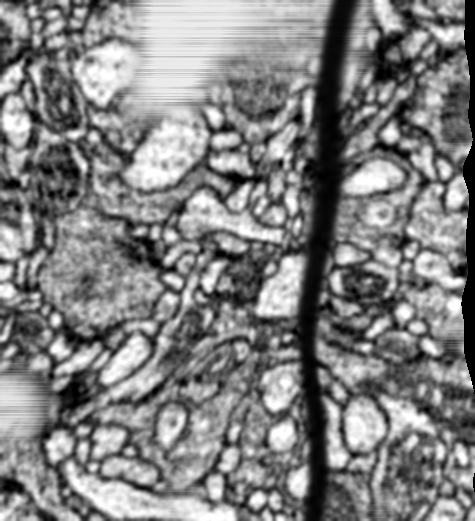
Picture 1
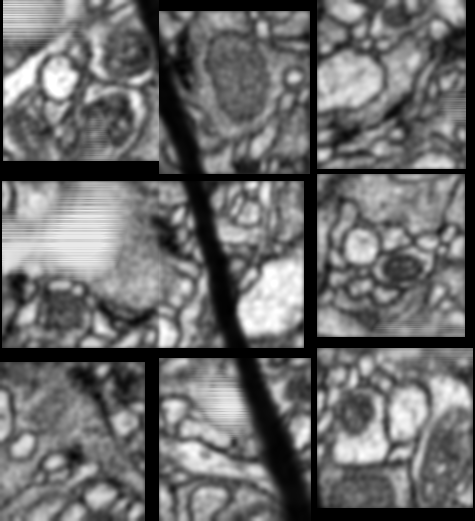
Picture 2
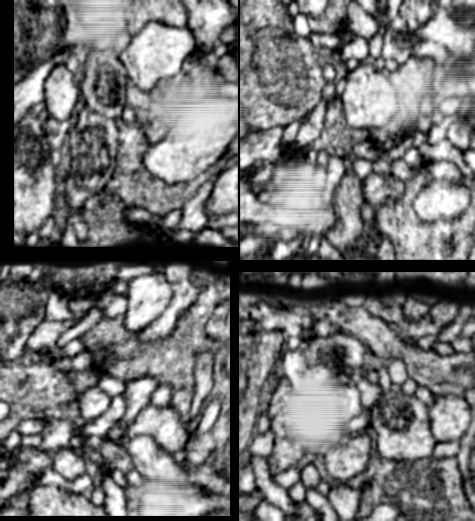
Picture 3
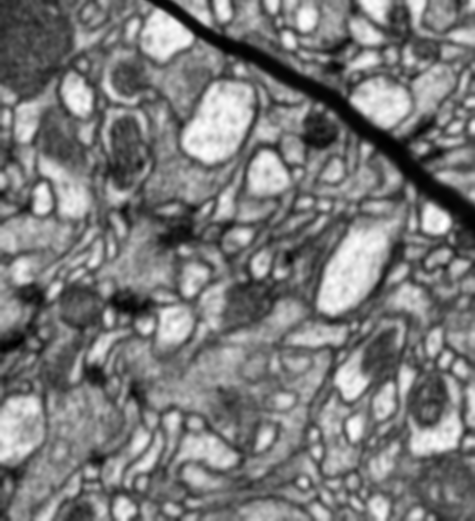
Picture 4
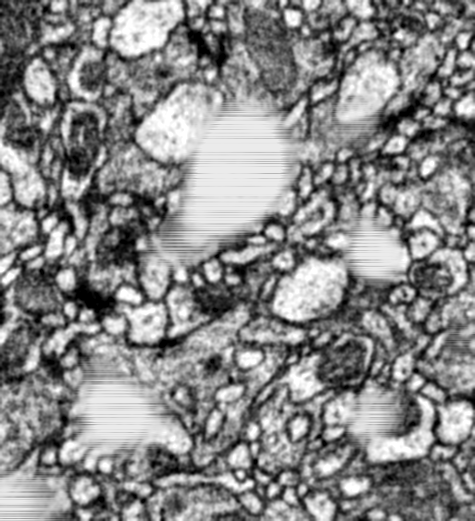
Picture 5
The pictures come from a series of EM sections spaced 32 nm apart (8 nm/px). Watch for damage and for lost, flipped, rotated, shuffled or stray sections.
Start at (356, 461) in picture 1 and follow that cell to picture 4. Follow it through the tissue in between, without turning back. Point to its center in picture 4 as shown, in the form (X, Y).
(471, 443)

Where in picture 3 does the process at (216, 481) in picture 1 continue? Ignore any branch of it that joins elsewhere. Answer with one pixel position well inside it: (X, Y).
(245, 482)

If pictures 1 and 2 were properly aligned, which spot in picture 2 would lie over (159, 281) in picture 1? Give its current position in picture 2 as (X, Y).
(177, 269)

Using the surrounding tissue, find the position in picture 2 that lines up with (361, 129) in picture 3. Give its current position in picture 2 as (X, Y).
(325, 115)

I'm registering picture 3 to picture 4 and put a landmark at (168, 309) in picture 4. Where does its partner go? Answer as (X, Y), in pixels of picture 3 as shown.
(138, 281)

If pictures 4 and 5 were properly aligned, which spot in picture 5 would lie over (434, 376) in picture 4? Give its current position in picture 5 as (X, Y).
(404, 394)

